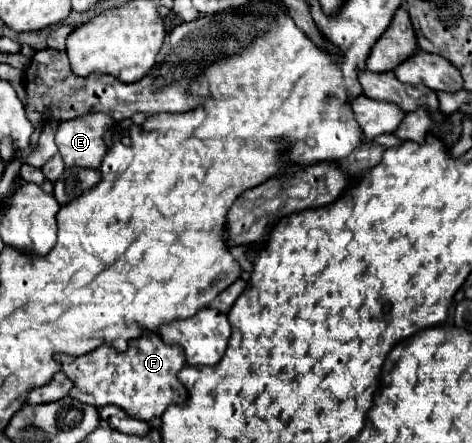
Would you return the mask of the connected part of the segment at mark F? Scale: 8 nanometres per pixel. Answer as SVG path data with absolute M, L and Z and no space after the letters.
M145 332L135 340L129 340L125 352L117 352L111 346L99 346L85 356L63 356L61 370L73 382L69 396L95 408L105 404L121 406L129 416L145 420L149 426L159 426L161 416L169 404L183 404L187 390L177 380L177 372L185 366L185 354L177 344L165 344L159 334Z

